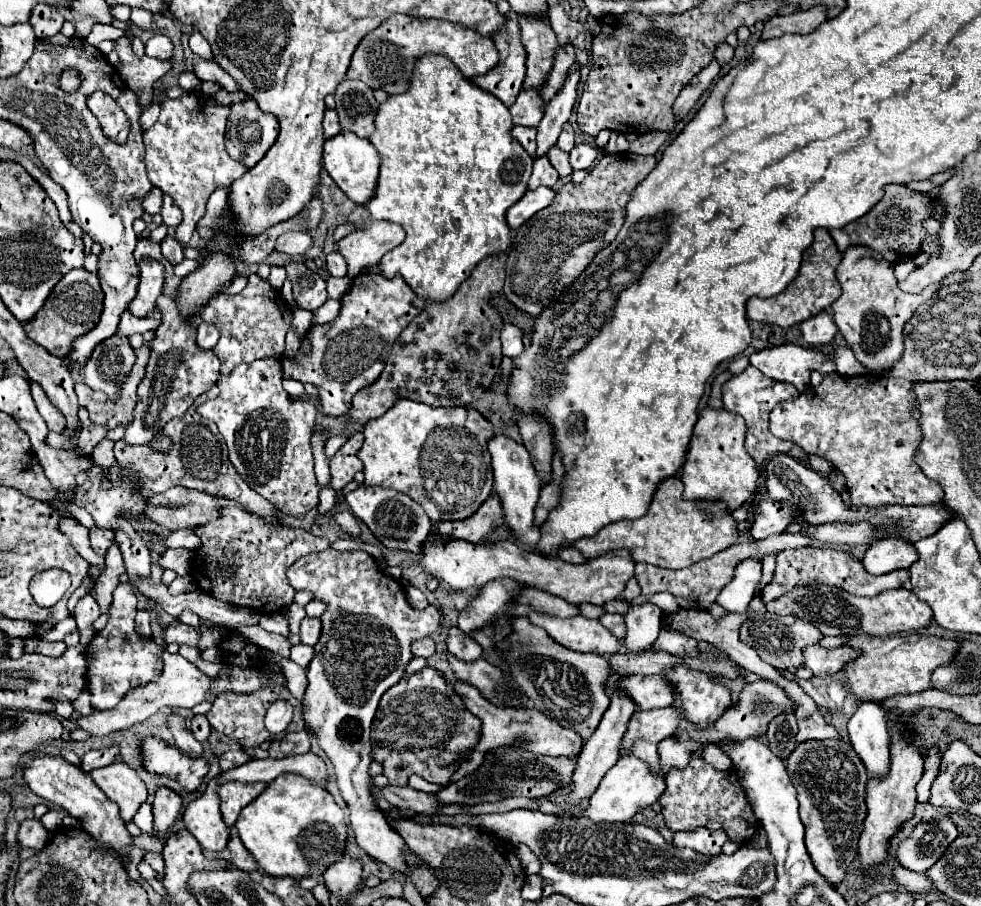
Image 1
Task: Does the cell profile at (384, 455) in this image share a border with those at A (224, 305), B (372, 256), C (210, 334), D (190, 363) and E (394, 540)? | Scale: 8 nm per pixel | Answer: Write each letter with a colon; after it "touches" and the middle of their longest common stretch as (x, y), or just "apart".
A: apart
B: apart
C: apart
D: apart
E: touches (404, 494)

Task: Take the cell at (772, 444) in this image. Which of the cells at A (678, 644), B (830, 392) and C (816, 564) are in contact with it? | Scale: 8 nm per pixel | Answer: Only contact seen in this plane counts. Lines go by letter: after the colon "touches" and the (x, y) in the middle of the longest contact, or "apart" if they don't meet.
A: apart
B: touches (783, 438)
C: apart

